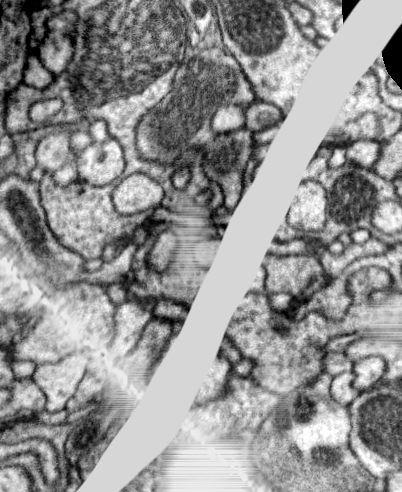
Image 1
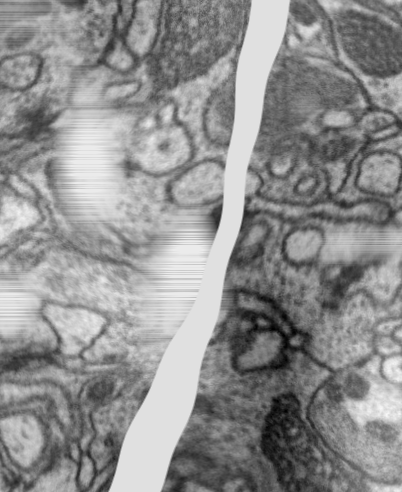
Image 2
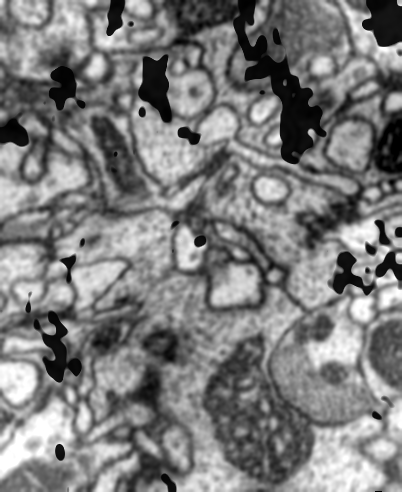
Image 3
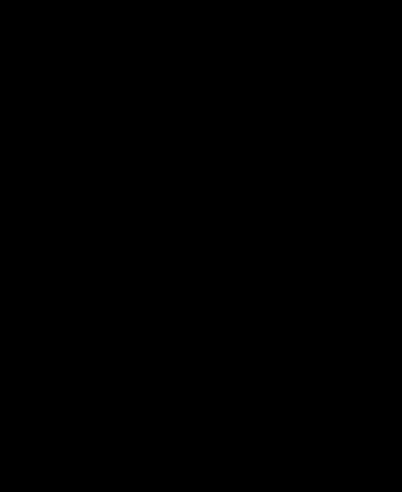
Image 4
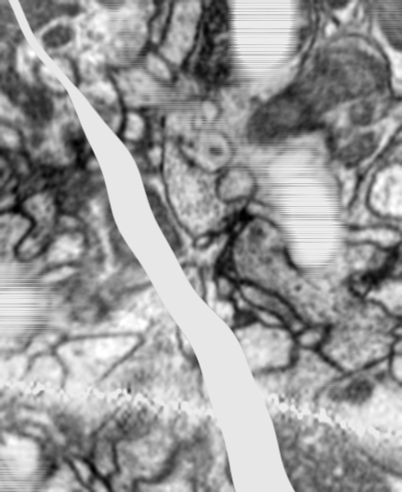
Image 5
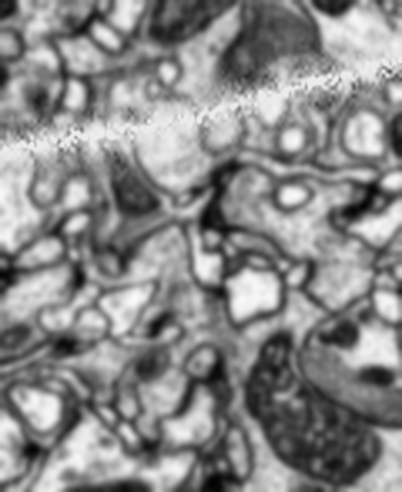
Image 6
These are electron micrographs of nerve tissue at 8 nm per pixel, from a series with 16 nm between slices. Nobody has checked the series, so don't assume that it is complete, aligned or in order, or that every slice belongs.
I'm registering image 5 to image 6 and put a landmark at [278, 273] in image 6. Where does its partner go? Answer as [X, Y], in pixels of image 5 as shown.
[291, 332]

